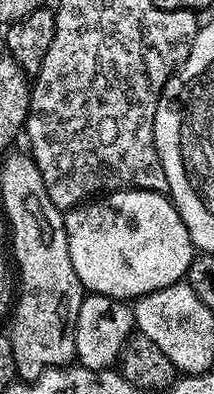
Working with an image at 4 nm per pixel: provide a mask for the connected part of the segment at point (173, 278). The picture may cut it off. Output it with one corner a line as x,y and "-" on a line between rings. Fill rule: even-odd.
139,188
119,190
83,202
69,209
65,217
66,233
70,235
68,250
72,267
76,269
76,278
80,278
87,293
96,296
110,296
113,300
134,302
162,287
179,283
190,269
196,255
195,246
188,234
188,226
184,226
177,206
169,195
160,192

